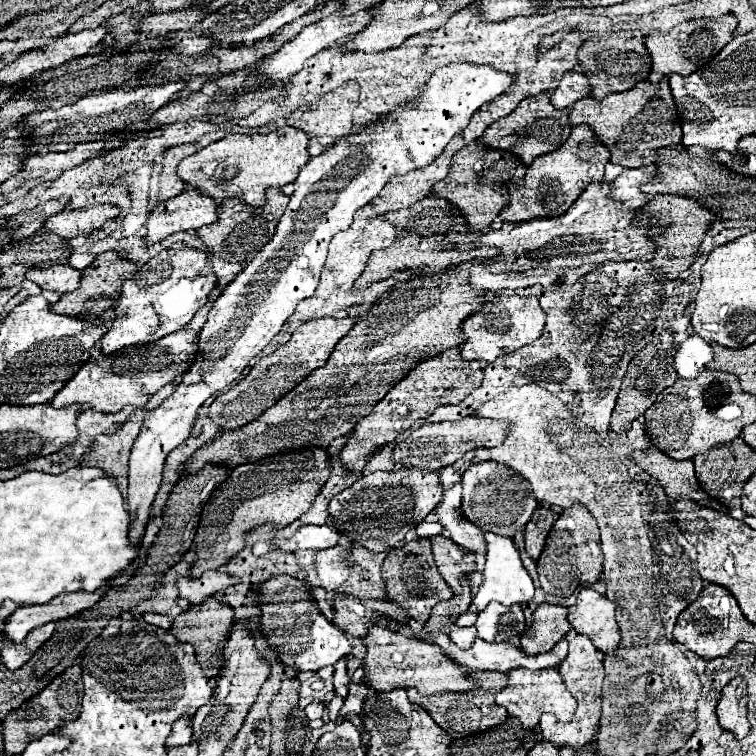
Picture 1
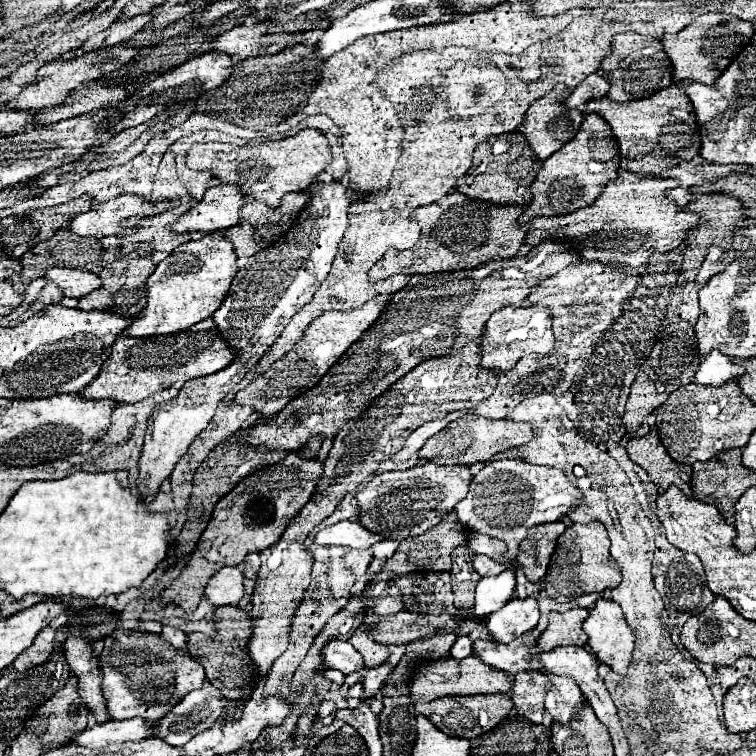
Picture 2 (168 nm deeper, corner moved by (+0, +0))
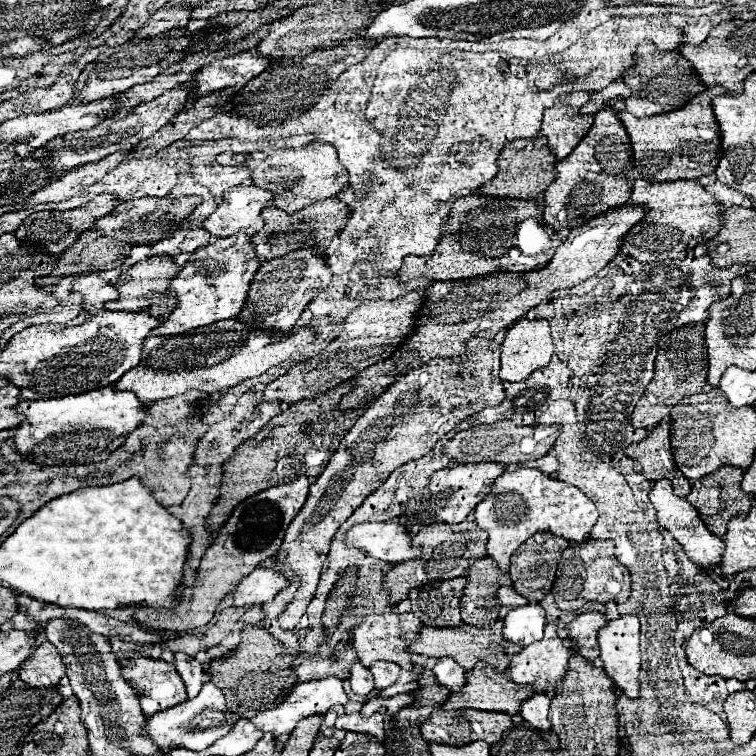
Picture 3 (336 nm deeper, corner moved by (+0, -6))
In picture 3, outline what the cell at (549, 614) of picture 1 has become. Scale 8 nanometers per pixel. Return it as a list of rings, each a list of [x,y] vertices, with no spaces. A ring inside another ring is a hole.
[[[586,611],[586,613],[578,615],[572,623],[566,625],[568,631],[570,631],[570,639],[578,643],[580,655],[586,657],[588,661],[592,661],[600,655],[598,631],[600,631],[600,627],[604,627],[604,623],[608,623],[604,613]]]

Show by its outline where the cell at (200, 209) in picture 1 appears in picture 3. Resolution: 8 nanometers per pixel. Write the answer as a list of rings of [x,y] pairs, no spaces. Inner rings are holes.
[[[256,185],[236,187],[224,195],[224,203],[202,221],[204,229],[214,237],[230,237],[238,231],[258,233],[264,227],[260,213],[274,199],[274,193]]]

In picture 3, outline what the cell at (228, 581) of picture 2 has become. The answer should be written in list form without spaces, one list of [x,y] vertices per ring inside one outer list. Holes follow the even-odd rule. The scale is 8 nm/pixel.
[[[256,567],[248,577],[240,581],[240,585],[234,589],[232,599],[238,607],[254,605],[254,603],[266,603],[272,601],[282,589],[290,585],[284,571],[268,569],[268,567]]]

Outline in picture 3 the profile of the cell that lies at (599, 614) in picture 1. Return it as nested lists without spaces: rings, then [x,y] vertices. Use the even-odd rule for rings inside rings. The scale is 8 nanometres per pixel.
[[[622,615],[616,621],[608,621],[606,627],[600,629],[598,643],[600,643],[600,659],[608,677],[622,689],[622,693],[630,699],[640,697],[640,623],[636,615]]]

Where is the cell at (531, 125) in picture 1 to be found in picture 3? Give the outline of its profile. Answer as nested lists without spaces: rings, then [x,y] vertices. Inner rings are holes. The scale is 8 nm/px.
[[[566,93],[560,95],[556,105],[544,113],[540,133],[548,137],[548,147],[558,159],[568,157],[568,153],[572,153],[572,149],[582,141],[594,123],[592,115],[580,113],[580,107],[588,99],[590,93]]]

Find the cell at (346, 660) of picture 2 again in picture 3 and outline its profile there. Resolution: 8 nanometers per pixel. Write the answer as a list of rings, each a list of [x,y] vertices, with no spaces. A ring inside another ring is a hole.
[[[356,663],[352,667],[352,675],[350,675],[350,683],[352,683],[352,689],[354,693],[366,697],[370,691],[374,691],[374,679],[372,679],[372,673],[368,667],[364,667],[362,663]]]

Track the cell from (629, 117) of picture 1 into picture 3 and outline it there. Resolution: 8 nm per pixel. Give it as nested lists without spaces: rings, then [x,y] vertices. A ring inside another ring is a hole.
[[[712,87],[694,97],[686,107],[654,115],[654,117],[634,117],[632,113],[620,111],[620,119],[630,135],[634,151],[634,169],[628,177],[646,181],[676,181],[676,179],[696,179],[714,173],[716,163],[720,163],[720,127],[712,115],[712,99],[720,95],[730,95],[722,87]]]

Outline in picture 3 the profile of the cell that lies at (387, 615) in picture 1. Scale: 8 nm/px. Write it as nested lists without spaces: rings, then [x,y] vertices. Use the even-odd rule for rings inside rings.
[[[496,621],[494,625],[484,625],[484,627],[472,627],[472,625],[462,625],[458,629],[450,629],[450,627],[424,627],[420,631],[420,639],[416,639],[410,645],[412,653],[420,653],[426,657],[452,657],[456,659],[458,665],[464,665],[466,671],[474,669],[478,661],[486,661],[492,667],[496,667],[498,671],[504,671],[510,663],[510,655],[512,653],[520,653],[522,647],[508,643],[502,635],[502,621]]]

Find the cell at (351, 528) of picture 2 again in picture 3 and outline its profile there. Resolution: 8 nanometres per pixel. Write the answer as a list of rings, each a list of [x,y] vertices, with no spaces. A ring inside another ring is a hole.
[[[398,521],[356,525],[348,531],[344,541],[390,563],[410,561],[422,553],[422,547],[412,543],[410,531]]]

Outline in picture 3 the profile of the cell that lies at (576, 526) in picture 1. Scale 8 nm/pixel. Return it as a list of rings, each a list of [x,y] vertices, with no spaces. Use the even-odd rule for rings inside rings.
[[[588,539],[582,545],[568,547],[558,563],[558,579],[554,581],[552,595],[562,611],[578,611],[588,601],[624,603],[630,597],[630,573],[618,563],[614,555],[614,541]]]

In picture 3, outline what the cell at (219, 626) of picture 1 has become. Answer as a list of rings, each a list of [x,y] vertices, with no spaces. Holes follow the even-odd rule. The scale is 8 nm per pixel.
[[[246,627],[242,631],[242,643],[240,647],[222,659],[216,659],[210,663],[208,673],[212,677],[212,683],[216,683],[224,695],[228,707],[238,713],[244,719],[256,717],[258,711],[266,709],[266,705],[276,705],[292,687],[296,687],[298,677],[294,673],[296,657],[300,651],[286,649],[274,635],[270,635],[262,627]]]

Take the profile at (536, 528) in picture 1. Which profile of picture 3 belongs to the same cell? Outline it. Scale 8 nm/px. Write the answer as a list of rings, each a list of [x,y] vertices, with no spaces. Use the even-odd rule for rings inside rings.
[[[536,533],[528,539],[514,555],[510,565],[510,577],[514,581],[514,589],[526,597],[530,603],[540,603],[552,589],[552,581],[556,577],[556,567],[562,557],[562,551],[568,547],[568,541],[550,533]]]

